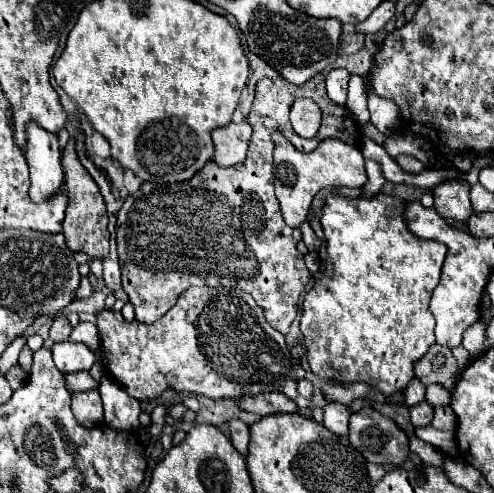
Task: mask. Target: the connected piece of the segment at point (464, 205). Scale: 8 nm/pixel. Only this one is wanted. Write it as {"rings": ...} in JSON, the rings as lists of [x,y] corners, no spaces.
{"rings":[[[441,182],[433,190],[435,210],[441,218],[453,222],[455,226],[465,226],[473,214],[469,202],[469,184],[465,182]]]}

